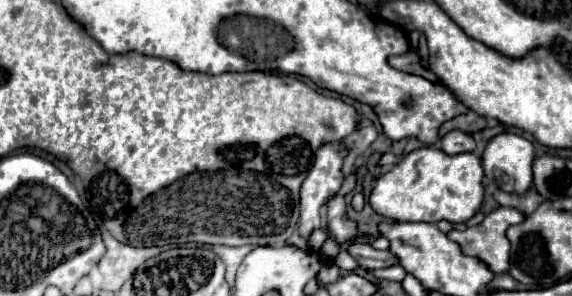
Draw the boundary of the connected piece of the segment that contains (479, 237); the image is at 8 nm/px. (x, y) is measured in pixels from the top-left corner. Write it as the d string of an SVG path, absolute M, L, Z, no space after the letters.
M498 207L486 215L480 225L468 227L464 231L450 231L448 239L458 243L462 253L480 259L492 273L508 271L510 243L506 239L506 229L524 221L524 215L510 207Z

